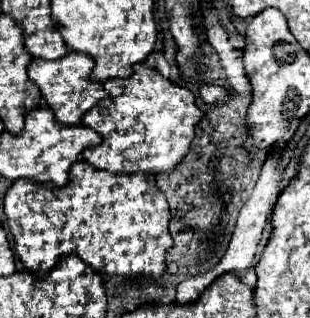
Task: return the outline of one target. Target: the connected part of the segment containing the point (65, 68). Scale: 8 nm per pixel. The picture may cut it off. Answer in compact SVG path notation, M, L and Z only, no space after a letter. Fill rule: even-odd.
M67 53L59 61L31 61L27 69L29 79L41 89L43 99L47 101L49 109L55 113L55 119L61 125L79 125L83 115L107 97L107 91L99 83L93 83L89 79L91 65L95 63L81 53Z

